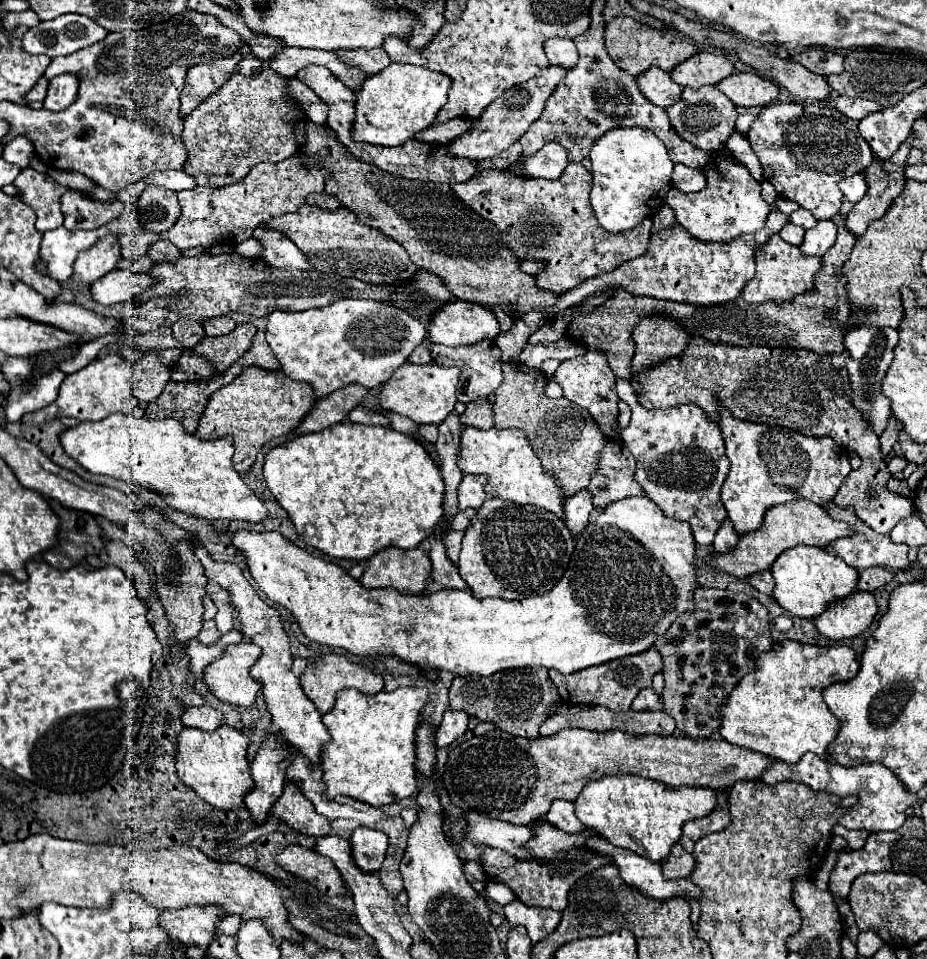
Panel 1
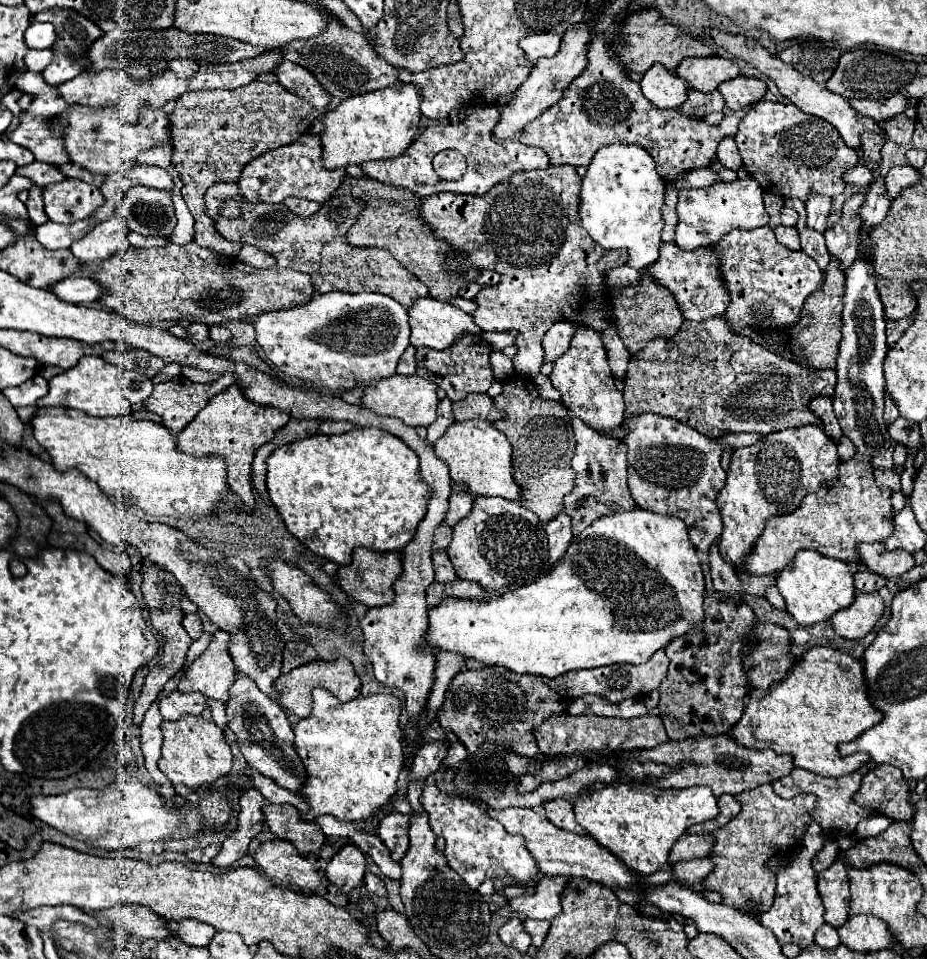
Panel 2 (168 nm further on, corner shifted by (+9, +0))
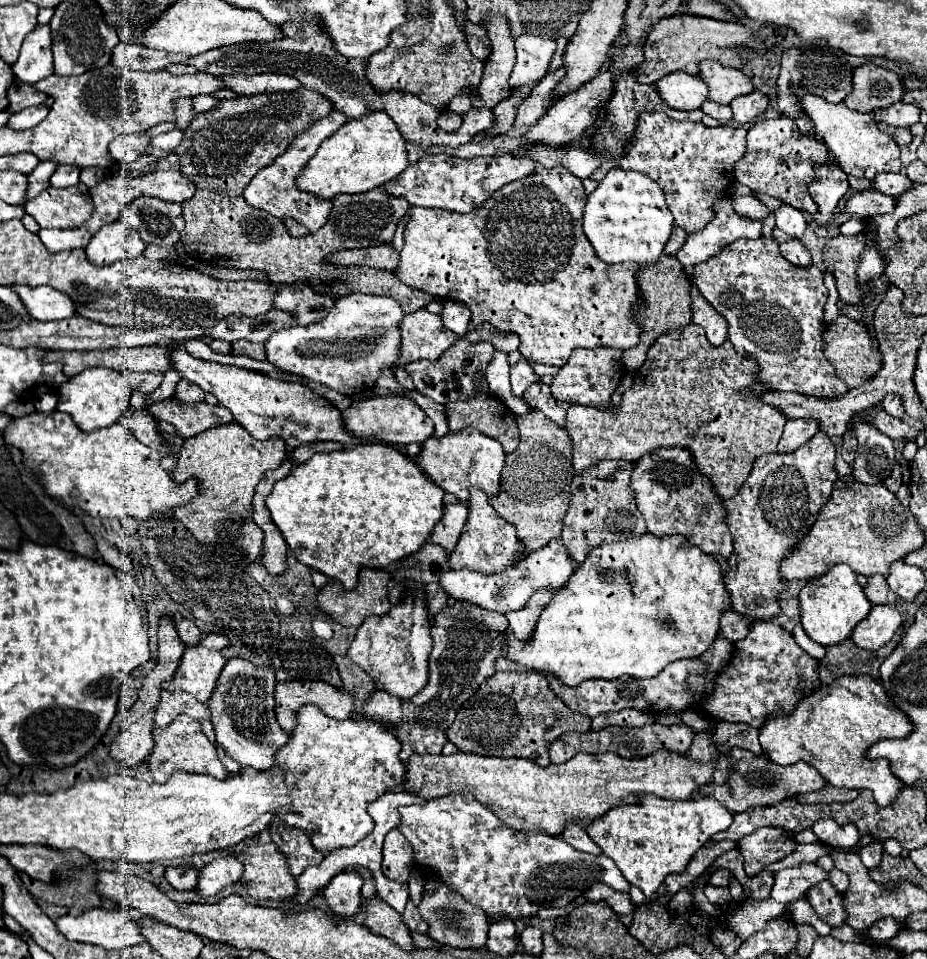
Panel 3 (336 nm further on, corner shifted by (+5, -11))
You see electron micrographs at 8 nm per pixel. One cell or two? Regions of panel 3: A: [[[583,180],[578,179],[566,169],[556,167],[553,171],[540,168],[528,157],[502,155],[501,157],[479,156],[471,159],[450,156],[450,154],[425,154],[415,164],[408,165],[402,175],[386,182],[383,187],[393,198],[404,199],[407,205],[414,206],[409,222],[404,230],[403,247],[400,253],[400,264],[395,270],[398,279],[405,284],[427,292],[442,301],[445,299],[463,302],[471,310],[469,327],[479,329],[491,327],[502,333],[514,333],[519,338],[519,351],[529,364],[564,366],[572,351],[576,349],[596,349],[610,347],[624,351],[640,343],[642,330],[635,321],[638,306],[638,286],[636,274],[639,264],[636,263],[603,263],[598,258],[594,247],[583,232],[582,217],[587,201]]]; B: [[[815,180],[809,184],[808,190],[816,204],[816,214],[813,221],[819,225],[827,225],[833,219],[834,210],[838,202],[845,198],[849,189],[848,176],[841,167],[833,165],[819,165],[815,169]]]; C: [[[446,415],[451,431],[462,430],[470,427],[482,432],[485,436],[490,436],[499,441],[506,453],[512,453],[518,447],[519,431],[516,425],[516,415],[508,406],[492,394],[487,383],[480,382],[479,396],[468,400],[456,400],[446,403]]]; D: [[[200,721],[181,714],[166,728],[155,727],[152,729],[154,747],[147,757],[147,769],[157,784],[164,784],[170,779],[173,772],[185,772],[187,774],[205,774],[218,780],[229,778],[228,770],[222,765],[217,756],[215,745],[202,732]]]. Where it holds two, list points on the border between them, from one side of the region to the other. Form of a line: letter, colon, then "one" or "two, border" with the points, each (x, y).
A: two, border (538, 166), (532, 173), (502, 185), (479, 208), (469, 212), (414, 207)
B: one
C: one
D: one

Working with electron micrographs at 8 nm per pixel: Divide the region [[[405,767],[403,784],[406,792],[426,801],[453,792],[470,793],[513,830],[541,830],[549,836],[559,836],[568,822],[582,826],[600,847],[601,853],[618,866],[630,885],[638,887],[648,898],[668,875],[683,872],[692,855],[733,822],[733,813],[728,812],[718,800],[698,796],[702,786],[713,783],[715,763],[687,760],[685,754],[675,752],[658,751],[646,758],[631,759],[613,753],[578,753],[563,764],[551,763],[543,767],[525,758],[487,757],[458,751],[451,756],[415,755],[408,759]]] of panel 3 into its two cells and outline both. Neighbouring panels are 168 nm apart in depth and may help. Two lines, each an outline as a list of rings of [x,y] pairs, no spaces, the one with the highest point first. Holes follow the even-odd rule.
[[[658,751],[646,758],[621,758],[618,754],[587,754],[578,753],[563,764],[540,766],[533,760],[525,758],[487,757],[481,754],[456,752],[451,756],[415,755],[408,759],[406,765],[404,790],[411,794],[432,800],[447,794],[470,793],[478,803],[491,810],[500,821],[513,830],[541,830],[549,836],[559,836],[565,824],[574,822],[585,828],[592,822],[604,816],[610,808],[624,804],[637,803],[642,793],[655,794],[659,798],[670,800],[693,799],[702,786],[713,783],[715,763],[702,763],[687,760],[685,754]]]
[[[642,793],[637,803],[610,808],[585,829],[630,885],[638,887],[649,898],[668,875],[683,872],[692,855],[718,832],[727,830],[732,822],[733,813],[715,798],[696,795],[693,799],[670,800]]]

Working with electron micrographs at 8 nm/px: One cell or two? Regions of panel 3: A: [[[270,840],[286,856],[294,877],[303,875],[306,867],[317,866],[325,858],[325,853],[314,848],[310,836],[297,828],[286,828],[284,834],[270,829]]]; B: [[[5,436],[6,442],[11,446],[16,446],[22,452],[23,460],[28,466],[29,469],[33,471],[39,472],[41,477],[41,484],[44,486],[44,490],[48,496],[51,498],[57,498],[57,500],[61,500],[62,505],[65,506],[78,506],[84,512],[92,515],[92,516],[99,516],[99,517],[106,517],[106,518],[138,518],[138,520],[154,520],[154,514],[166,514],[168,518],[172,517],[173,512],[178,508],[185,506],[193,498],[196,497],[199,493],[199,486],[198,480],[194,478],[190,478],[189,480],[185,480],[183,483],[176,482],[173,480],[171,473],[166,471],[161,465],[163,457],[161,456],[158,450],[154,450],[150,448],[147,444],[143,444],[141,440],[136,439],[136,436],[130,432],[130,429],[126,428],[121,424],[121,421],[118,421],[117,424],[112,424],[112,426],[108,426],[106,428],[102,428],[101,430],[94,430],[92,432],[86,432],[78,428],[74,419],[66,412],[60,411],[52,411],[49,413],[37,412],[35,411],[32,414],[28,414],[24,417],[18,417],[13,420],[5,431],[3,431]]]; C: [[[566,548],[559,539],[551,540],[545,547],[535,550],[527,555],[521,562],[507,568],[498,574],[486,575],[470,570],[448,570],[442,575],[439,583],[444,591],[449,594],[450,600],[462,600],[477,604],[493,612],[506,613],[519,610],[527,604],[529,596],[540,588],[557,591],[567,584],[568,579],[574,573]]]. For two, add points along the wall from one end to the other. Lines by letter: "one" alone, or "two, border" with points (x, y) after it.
A: one
B: one
C: one

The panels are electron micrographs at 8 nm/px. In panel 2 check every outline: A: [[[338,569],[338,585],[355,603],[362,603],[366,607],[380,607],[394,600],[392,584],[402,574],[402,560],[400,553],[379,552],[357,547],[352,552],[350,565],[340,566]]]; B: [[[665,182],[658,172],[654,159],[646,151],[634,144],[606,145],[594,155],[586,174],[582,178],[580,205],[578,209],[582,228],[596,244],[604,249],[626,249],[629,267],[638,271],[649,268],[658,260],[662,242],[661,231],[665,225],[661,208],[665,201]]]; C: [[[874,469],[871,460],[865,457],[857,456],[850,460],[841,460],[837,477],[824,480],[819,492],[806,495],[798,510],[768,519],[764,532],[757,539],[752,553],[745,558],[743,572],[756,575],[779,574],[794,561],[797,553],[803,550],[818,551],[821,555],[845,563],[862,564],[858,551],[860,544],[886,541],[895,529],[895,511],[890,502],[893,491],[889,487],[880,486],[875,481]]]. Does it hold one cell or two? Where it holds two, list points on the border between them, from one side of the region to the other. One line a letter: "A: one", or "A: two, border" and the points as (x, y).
A: one
B: one
C: one

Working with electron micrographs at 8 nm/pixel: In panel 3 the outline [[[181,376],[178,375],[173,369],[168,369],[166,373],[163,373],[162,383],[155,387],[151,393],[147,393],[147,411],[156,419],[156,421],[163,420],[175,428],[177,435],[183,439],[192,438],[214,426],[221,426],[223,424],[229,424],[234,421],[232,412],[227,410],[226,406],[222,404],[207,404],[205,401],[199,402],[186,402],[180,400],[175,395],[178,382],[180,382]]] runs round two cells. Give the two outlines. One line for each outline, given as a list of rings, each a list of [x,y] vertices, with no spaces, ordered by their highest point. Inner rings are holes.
[[[168,369],[166,373],[163,373],[162,383],[155,387],[151,393],[147,393],[147,405],[175,396],[175,390],[180,380],[181,376],[178,375],[178,372]]]
[[[176,395],[147,405],[147,411],[156,421],[163,420],[172,425],[183,439],[234,421],[232,412],[222,404],[212,406],[205,401],[186,402]]]

